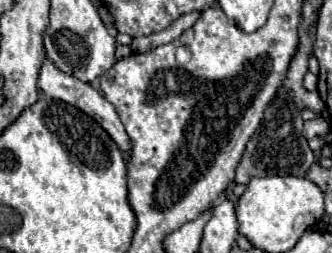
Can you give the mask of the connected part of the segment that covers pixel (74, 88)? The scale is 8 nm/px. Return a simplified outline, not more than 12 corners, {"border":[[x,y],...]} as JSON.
{"border":[[46,54],[38,90],[86,112],[128,158],[128,136],[96,88],[58,70]]}

